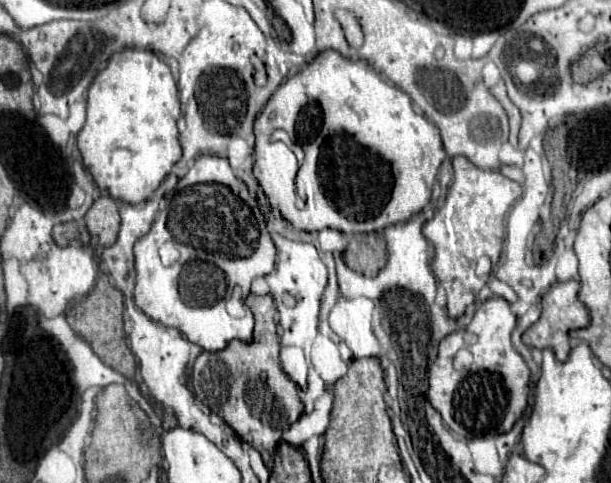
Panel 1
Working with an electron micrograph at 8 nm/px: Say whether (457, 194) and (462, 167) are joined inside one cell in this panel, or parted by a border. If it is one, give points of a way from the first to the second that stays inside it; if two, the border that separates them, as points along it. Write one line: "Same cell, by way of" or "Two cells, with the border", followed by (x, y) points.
Same cell, by way of (455, 195)

